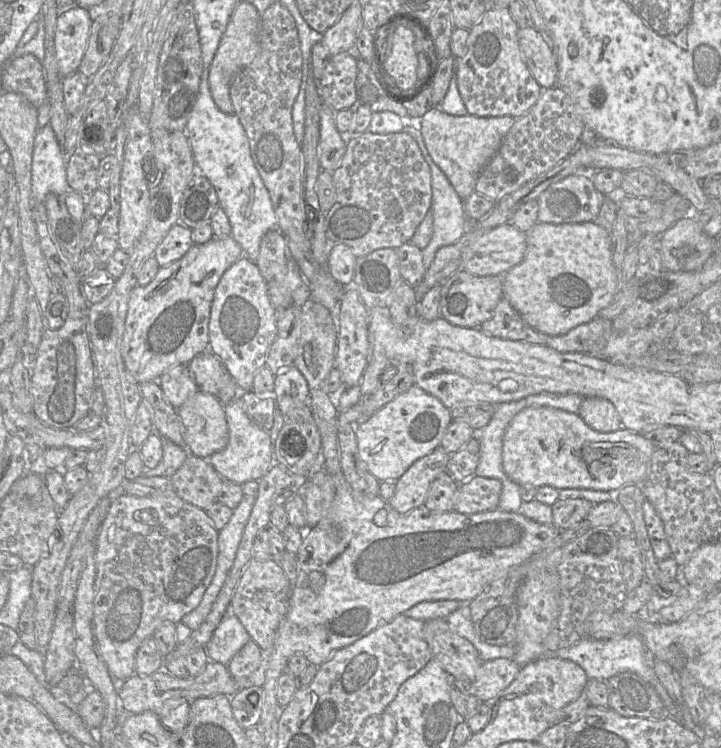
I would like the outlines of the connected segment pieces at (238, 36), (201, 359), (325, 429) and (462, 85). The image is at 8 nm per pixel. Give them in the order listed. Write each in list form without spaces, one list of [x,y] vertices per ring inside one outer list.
[[[248,1],[240,2],[234,9],[227,28],[221,38],[219,47],[209,71],[209,87],[217,107],[226,114],[233,114],[234,108],[230,98],[230,86],[243,68],[248,66],[259,52],[258,30],[260,14]]]
[[[209,350],[196,356],[187,366],[199,391],[215,397],[232,379],[220,359]]]
[[[311,299],[306,301],[301,306],[301,336],[293,365],[308,383],[309,406],[321,436],[323,470],[334,482],[335,495],[326,515],[305,531],[297,553],[298,576],[292,586],[287,614],[279,625],[269,651],[264,652],[263,706],[256,726],[261,730],[271,729],[273,725],[277,728],[280,711],[276,698],[277,681],[287,670],[288,661],[294,654],[303,654],[309,665],[319,667],[336,650],[351,645],[418,603],[437,600],[470,602],[492,582],[547,547],[560,532],[553,524],[540,524],[520,512],[506,512],[499,508],[461,514],[455,511],[433,512],[421,506],[407,513],[399,513],[380,495],[367,496],[354,491],[345,479],[339,459],[336,397],[324,391],[324,381],[335,367],[337,341],[335,312],[330,312]]]
[[[488,8],[479,22],[469,30],[466,52],[463,57],[456,58],[457,86],[469,115],[518,118],[528,112],[537,102],[542,87],[529,71],[521,54],[517,37],[519,28],[508,8]]]

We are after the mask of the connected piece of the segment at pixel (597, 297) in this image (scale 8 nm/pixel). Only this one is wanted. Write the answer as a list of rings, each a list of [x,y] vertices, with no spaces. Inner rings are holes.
[[[537,222],[526,233],[526,253],[523,260],[506,272],[503,278],[503,297],[535,330],[549,336],[564,335],[571,329],[592,321],[607,307],[620,288],[620,271],[612,260],[611,233],[592,222]]]

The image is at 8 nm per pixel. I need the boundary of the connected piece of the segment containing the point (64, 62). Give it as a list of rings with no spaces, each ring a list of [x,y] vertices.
[[[71,6],[61,10],[54,37],[58,67],[63,77],[79,71],[92,27],[88,9]]]

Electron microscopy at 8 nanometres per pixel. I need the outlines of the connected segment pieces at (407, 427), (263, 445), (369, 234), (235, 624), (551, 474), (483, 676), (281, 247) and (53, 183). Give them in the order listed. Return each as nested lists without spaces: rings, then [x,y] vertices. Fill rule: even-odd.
[[[414,384],[370,418],[356,424],[359,456],[369,472],[380,482],[395,484],[415,461],[440,446],[452,421],[450,409],[438,398]]]
[[[241,395],[224,404],[228,426],[228,444],[219,452],[214,453],[209,463],[224,479],[237,484],[262,478],[274,464],[274,456],[269,432],[265,431],[250,420],[244,411]]]
[[[368,130],[347,138],[340,166],[332,173],[335,203],[325,214],[325,232],[330,245],[345,244],[358,258],[381,248],[397,249],[410,242],[431,209],[431,172],[412,136],[406,132],[375,134]]]
[[[227,610],[205,647],[209,661],[227,665],[250,639],[238,618]]]
[[[528,407],[518,412],[510,422],[503,438],[502,466],[506,475],[519,486],[532,485],[536,488],[549,485],[558,490],[567,488],[582,488],[597,491],[616,492],[627,484],[640,484],[645,478],[650,460],[656,447],[643,434],[635,433],[627,428],[621,427],[615,432],[601,433],[590,428],[577,413],[570,413],[551,407]]]
[[[498,658],[484,662],[474,681],[474,695],[482,702],[497,697],[517,677],[521,670],[512,658]]]
[[[278,228],[268,231],[262,237],[256,261],[256,265],[267,283],[285,269],[289,258],[285,235]]]
[[[52,127],[39,128],[35,139],[31,168],[31,196],[43,203],[47,194],[65,196],[71,188],[66,167],[69,155],[64,154]]]

